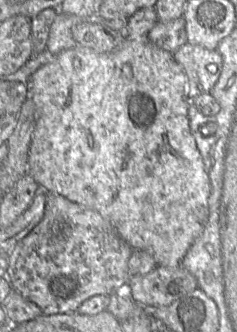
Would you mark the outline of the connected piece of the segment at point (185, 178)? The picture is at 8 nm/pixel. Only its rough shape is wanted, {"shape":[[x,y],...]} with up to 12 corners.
{"shape":[[148,37],[27,82],[27,174],[182,265],[211,185]]}

